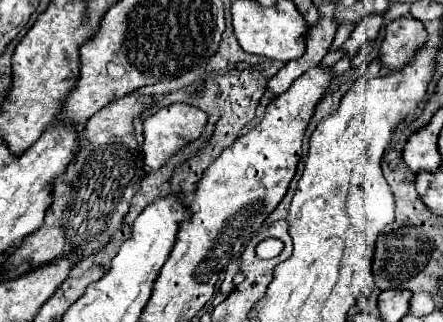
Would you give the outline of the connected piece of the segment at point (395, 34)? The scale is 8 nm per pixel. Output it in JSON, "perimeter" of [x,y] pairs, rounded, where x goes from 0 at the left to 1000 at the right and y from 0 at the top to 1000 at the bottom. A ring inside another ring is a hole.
{"perimeter":[[[928,50],[896,56],[869,81],[869,118],[856,149],[856,186],[878,217],[901,217],[928,186],[932,161],[959,130],[964,99],[946,62]]]}

